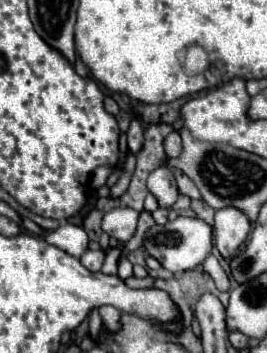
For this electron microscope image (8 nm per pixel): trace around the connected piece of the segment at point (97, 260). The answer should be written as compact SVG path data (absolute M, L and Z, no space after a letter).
M87 250L79 260L81 264L91 270L91 272L99 272L101 266L103 266L103 258L105 258L105 252L103 250Z

